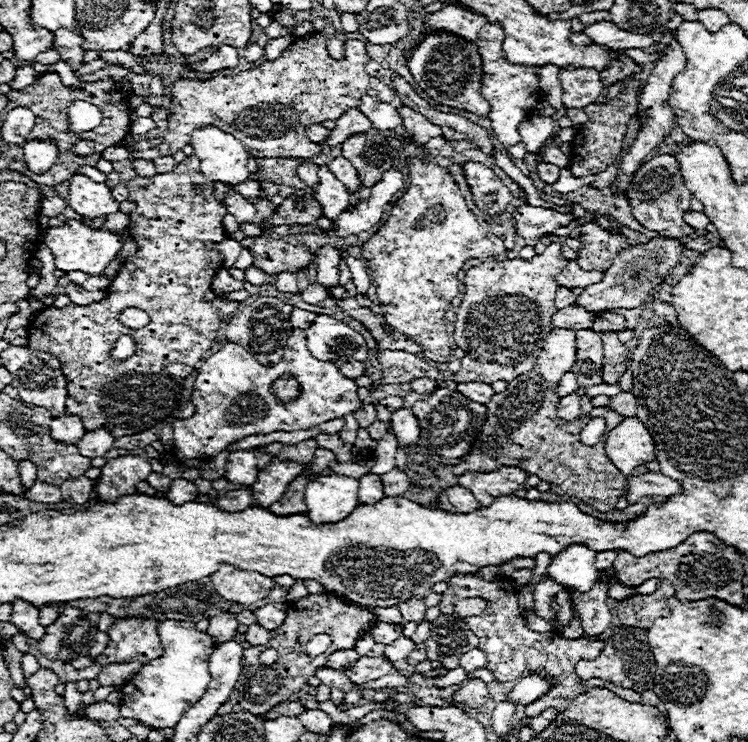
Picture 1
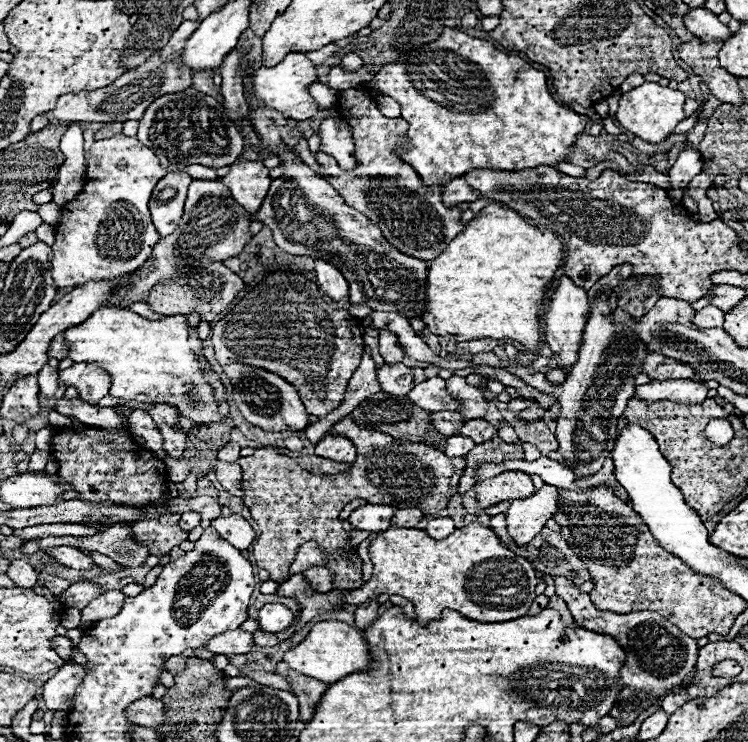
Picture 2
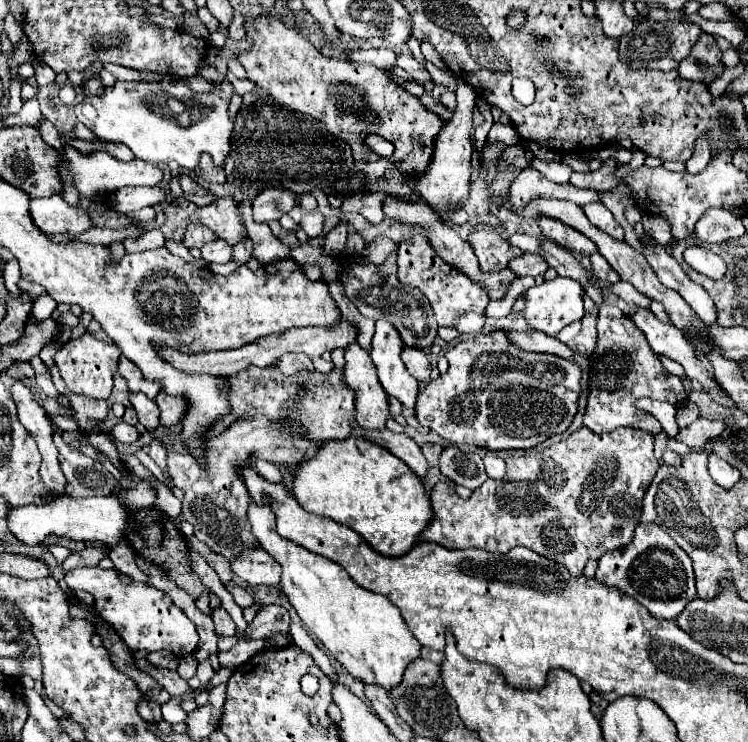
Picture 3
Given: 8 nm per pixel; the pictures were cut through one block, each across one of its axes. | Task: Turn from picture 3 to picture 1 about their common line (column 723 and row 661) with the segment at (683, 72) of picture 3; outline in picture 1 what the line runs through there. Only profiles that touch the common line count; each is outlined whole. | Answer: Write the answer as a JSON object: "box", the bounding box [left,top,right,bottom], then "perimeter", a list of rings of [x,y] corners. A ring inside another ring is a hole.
{"box":[40,608,98,662],"perimeter":[[[62,608],[54,624],[46,626],[46,634],[40,642],[40,654],[48,660],[62,662],[72,662],[78,656],[86,656],[96,642],[98,618],[98,612]]]}

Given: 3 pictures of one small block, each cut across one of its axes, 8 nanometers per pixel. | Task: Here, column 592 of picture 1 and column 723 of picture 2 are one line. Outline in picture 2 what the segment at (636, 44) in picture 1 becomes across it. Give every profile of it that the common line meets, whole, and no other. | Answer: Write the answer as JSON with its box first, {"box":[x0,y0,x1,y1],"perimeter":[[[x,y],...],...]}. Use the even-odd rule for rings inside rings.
{"box":[684,8,732,42],"perimeter":[[[692,8],[684,16],[684,24],[698,38],[712,38],[712,40],[726,42],[732,36],[732,32],[728,30],[728,26],[722,24],[718,20],[718,16],[712,14],[712,12],[708,12],[706,8]]]}

